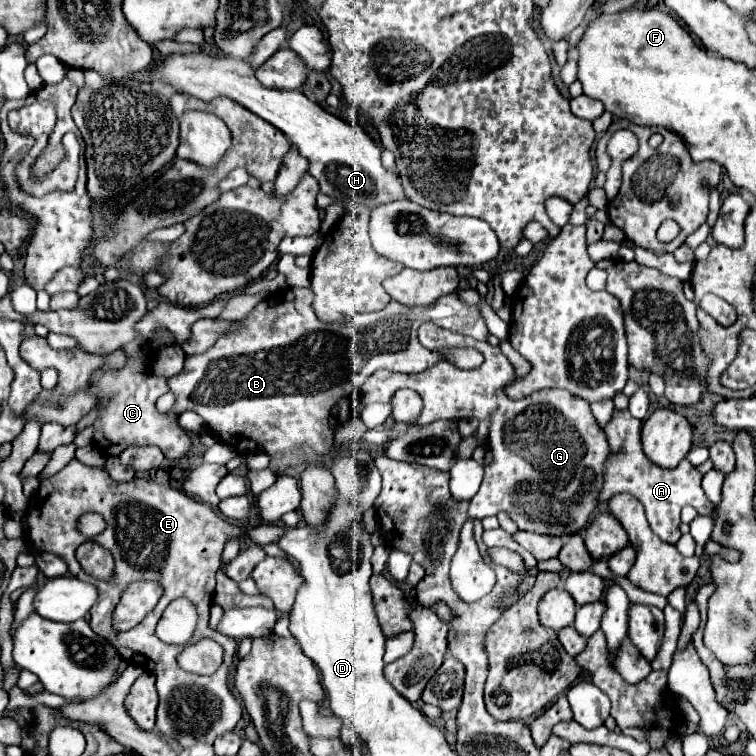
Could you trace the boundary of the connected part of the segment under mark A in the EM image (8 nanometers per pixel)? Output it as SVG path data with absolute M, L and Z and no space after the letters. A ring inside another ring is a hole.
M614 410L608 426L604 428L614 454L610 456L608 464L604 466L604 488L600 492L600 500L606 502L614 494L620 494L620 492L628 492L628 494L636 496L646 510L646 520L648 520L652 532L658 534L662 540L676 544L680 538L682 508L692 506L698 510L698 514L710 514L712 504L704 496L704 490L700 488L702 474L686 458L674 470L656 468L652 462L648 462L648 458L644 456L644 452L640 448L640 426L642 426L642 422L636 420L634 416L630 416L628 410Z

